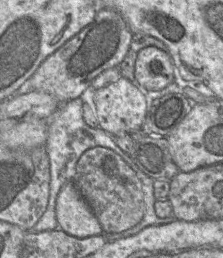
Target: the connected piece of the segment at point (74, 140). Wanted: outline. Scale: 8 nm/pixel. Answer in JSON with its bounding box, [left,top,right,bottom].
[30,98,176,242]

